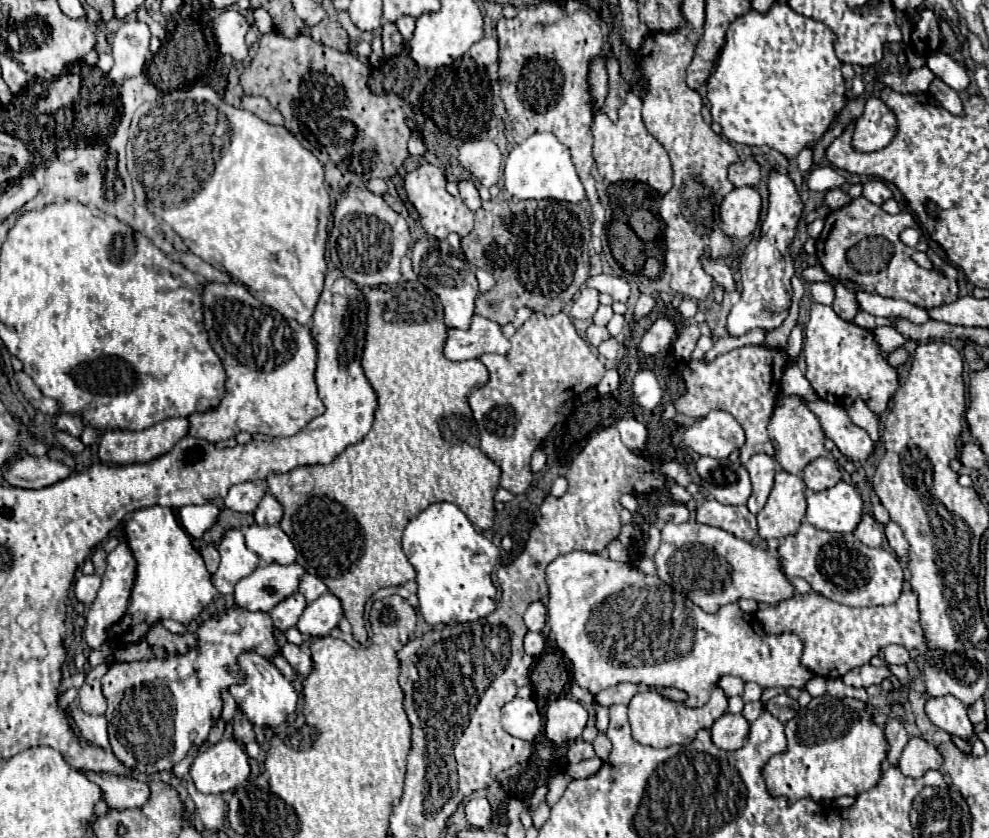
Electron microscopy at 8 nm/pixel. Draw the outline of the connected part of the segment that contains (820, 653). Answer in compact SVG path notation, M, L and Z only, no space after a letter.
M909 587L903 589L901 597L893 605L847 607L817 593L795 593L793 597L783 599L777 605L759 609L755 615L761 621L765 633L795 631L805 643L801 663L815 675L821 675L825 679L843 677L849 669L865 665L871 657L879 655L879 651L891 643L903 645L909 651L925 645L919 621L917 593L913 593L913 589Z

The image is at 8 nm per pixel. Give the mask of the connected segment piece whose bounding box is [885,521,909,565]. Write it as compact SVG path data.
M891 521L891 523L885 527L885 535L887 535L887 541L889 541L891 549L897 553L899 561L903 561L903 563L907 565L907 563L909 563L909 543L905 541L905 537L903 537L903 533L901 533L901 527Z

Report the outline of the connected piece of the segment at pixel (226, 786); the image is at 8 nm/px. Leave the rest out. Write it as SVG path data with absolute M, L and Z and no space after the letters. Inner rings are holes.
M223 739L199 751L189 775L201 793L233 791L249 777L249 757L235 739Z

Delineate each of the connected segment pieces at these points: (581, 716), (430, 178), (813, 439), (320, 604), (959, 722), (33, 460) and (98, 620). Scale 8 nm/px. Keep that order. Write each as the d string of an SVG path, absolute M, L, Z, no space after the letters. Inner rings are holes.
M560 696L549 701L545 719L545 734L548 739L553 743L571 743L581 735L587 723L587 711L579 701Z
M423 163L405 175L405 191L407 191L409 201L419 211L423 229L437 239L445 239L449 233L457 233L457 235L465 237L473 229L473 211L469 207L465 207L465 203L461 199L451 197L445 189L445 183L447 181L445 181L443 169L437 165L431 165L431 163Z
M785 395L781 405L775 409L771 423L769 423L769 437L775 447L775 461L785 469L787 473L799 475L807 463L811 463L817 457L825 457L827 451L823 447L825 435L821 431L819 419L801 403L799 397L795 395Z
M323 593L319 599L311 601L297 621L297 629L309 637L325 637L333 627L337 627L343 617L341 603L335 595Z
M929 697L925 703L925 713L939 729L949 735L959 735L961 739L969 739L973 735L973 725L969 723L967 709L957 701L957 697Z
M21 457L17 459L5 473L3 479L11 487L21 489L43 489L49 485L55 485L57 481L69 477L71 471L57 461L51 461L49 457Z
M119 543L109 555L107 555L107 571L103 575L103 585L95 597L95 601L89 605L87 609L87 625L85 625L85 631L83 631L83 637L87 641L87 647L89 649L99 649L103 643L105 643L105 637L107 637L107 629L111 623L119 621L121 615L125 613L127 609L127 603L129 603L129 593L131 593L131 587L133 587L133 581L135 581L135 559L127 547L127 543Z

